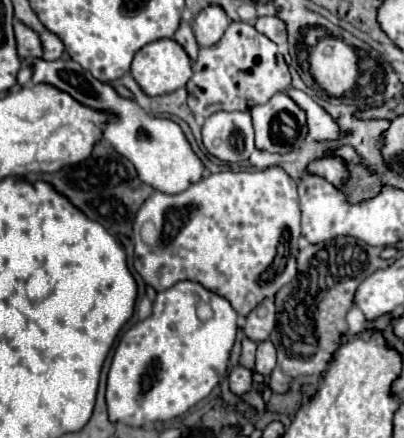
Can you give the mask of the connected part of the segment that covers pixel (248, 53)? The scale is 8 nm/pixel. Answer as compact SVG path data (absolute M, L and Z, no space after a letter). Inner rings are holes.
M231 22L219 44L199 50L197 64L193 64L193 76L187 82L189 106L195 114L205 118L219 110L251 110L255 104L267 102L273 94L283 92L289 86L291 76L279 46L245 22Z

